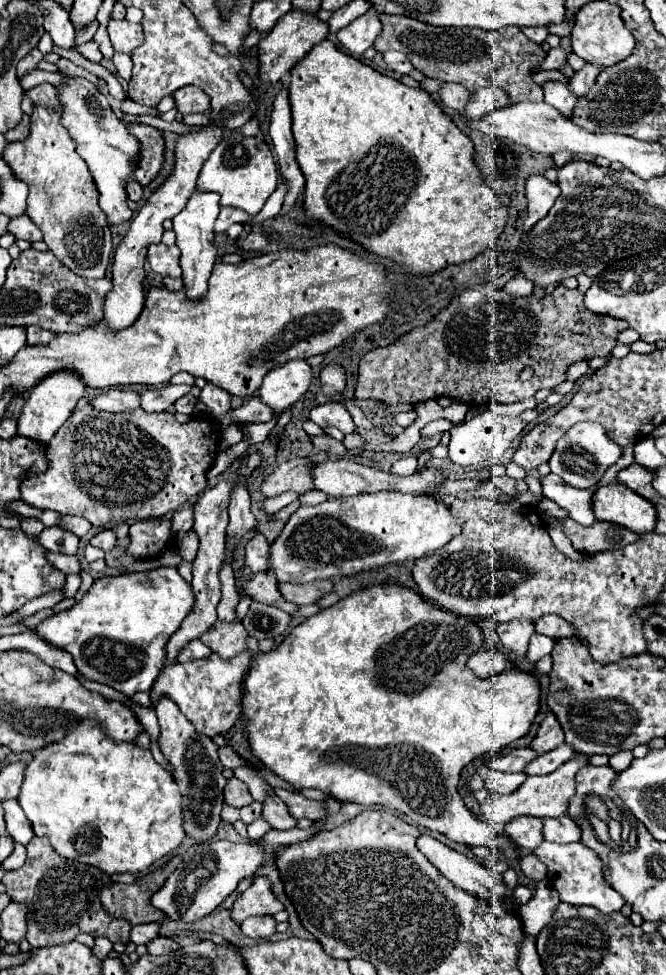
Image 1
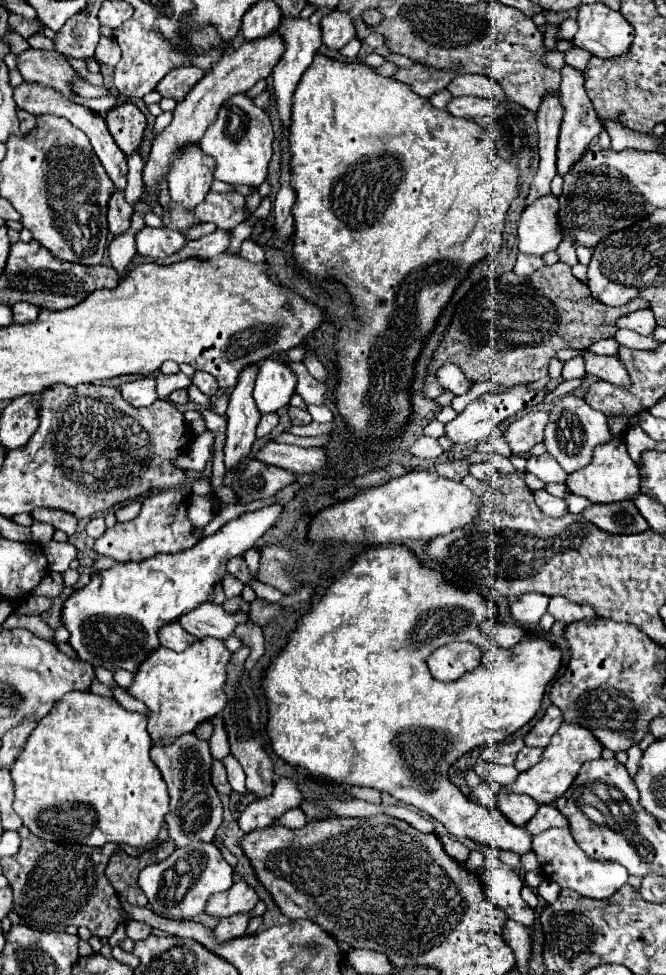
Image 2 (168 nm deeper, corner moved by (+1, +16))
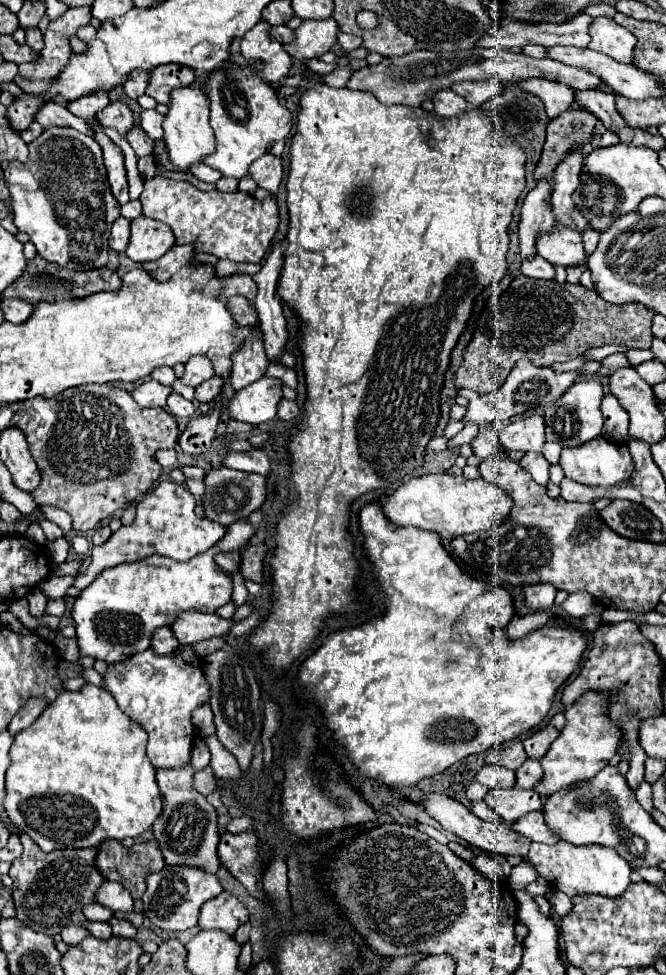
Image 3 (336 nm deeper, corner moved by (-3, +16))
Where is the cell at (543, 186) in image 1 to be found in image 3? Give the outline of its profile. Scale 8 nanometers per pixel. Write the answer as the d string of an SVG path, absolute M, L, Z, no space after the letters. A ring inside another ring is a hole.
M568 228L564 232L550 232L548 236L540 236L536 246L538 254L554 266L584 266L588 258L582 246L582 236Z

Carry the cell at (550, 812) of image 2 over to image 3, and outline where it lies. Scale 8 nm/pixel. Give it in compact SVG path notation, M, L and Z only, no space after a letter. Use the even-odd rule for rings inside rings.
M532 812L528 816L522 816L510 828L514 832L530 838L532 842L542 842L542 844L556 844L558 842L556 836L552 836L552 832L548 832L548 826L544 824L542 812Z

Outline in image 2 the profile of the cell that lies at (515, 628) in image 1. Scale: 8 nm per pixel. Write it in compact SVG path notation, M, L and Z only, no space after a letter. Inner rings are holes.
M534 592L532 594L524 594L524 596L516 598L510 604L512 618L524 628L536 628L540 616L546 612L548 600L550 600L548 596L540 596L540 594L534 594Z

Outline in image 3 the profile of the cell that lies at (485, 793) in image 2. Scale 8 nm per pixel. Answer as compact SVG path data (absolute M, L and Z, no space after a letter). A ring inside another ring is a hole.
M484 800L474 802L472 804L472 812L480 818L480 820L488 820L488 822L500 822L500 816L496 816L496 812L492 812L492 808L488 808L488 804L484 804Z

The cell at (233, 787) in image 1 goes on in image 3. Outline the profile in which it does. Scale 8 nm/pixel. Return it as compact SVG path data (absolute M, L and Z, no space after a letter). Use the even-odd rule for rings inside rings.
M206 766L204 770L194 774L194 788L204 796L208 796L216 788L216 778L214 778L214 772L210 766Z

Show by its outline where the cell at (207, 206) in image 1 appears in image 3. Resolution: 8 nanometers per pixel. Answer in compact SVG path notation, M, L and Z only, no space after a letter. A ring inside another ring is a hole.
M184 86L176 88L170 94L168 112L164 116L162 128L164 128L164 140L168 146L168 156L174 166L178 166L182 172L188 172L188 166L192 162L202 162L206 152L212 152L214 148L214 132L208 124L208 98L198 86Z

